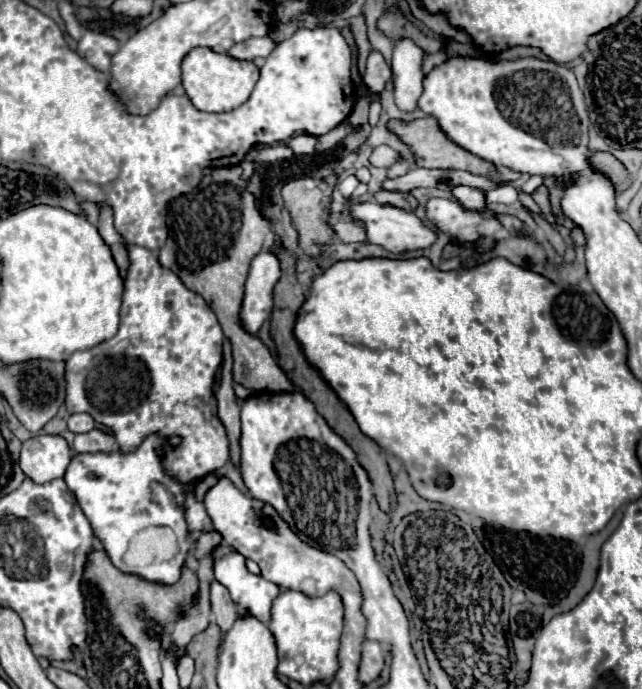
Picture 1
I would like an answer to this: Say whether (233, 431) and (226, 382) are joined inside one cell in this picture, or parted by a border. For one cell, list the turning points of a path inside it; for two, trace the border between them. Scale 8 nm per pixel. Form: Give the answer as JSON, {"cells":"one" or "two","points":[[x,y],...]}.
{"cells":"one","points":[[231,407]]}

